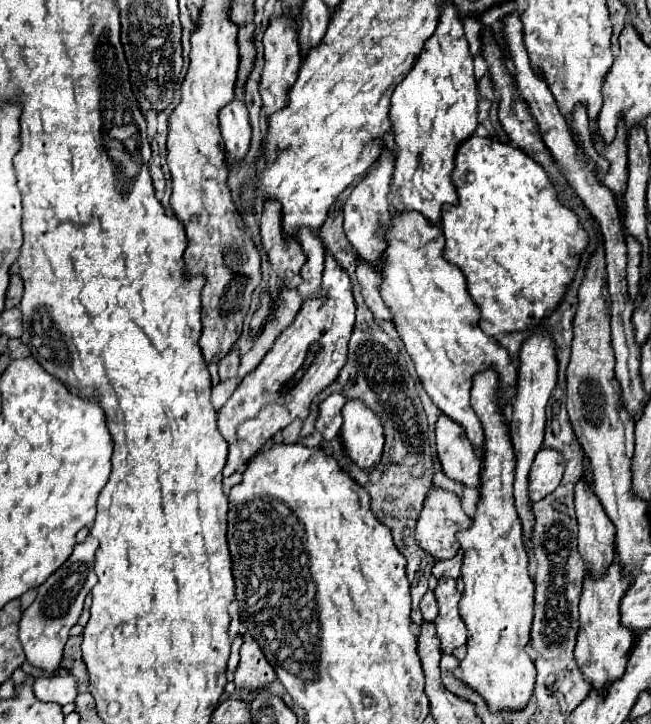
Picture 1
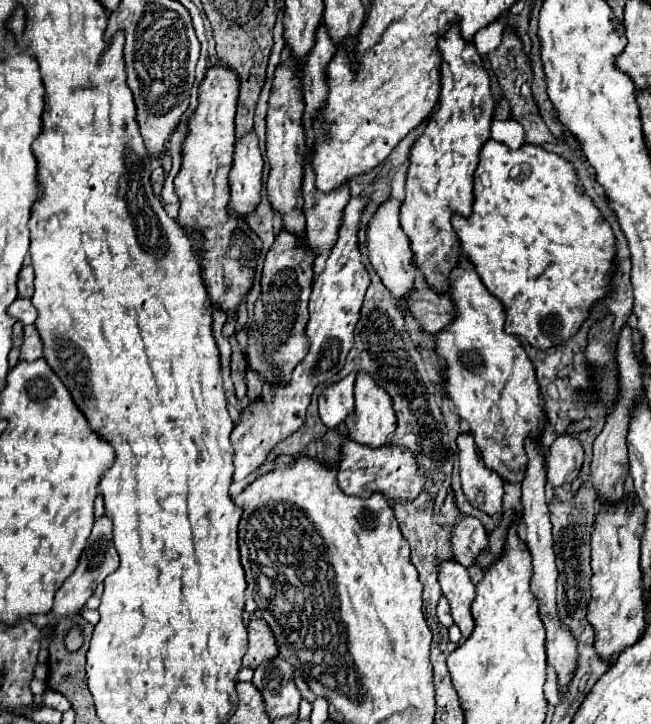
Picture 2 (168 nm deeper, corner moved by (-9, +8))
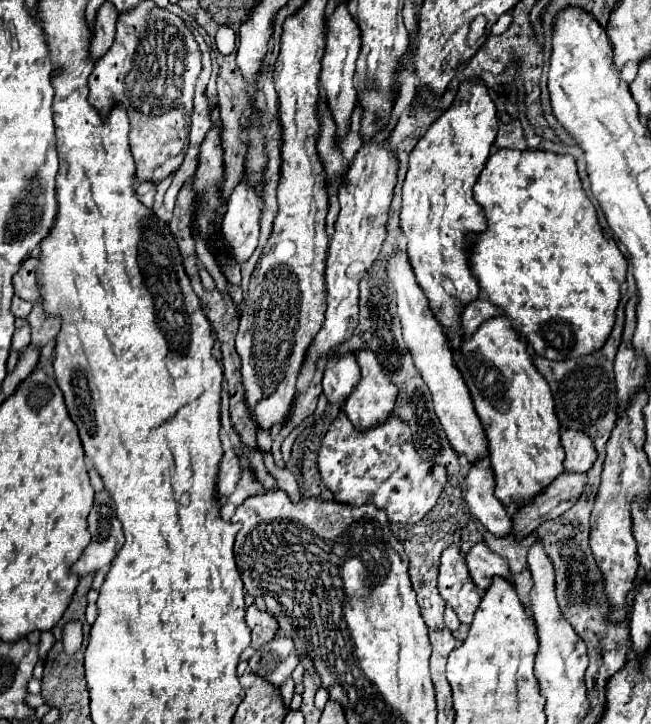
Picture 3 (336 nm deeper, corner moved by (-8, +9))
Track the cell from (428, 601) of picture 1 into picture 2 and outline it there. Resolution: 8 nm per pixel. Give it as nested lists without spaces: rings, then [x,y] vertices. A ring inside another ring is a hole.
[[[440,597],[440,603],[438,603],[438,619],[444,627],[452,627],[454,625],[454,619],[450,615],[450,607],[448,607],[448,601],[446,597]]]

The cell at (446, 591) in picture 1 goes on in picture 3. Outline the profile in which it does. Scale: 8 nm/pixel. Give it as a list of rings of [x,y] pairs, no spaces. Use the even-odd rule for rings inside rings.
[[[447,548],[441,554],[439,566],[439,592],[443,600],[457,612],[461,624],[469,626],[481,602],[481,590],[465,570],[465,556],[457,548]]]

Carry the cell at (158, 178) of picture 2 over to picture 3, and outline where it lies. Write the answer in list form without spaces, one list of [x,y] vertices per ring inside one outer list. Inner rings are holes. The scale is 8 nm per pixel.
[[[139,182],[137,184],[137,194],[139,194],[139,200],[145,204],[145,206],[153,206],[153,198],[155,198],[155,192],[157,192],[157,186],[153,182]]]

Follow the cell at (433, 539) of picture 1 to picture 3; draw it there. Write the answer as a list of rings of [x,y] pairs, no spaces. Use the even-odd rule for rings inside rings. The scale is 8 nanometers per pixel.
[[[477,542],[475,546],[471,546],[465,560],[467,560],[469,574],[471,574],[471,578],[473,578],[473,582],[477,584],[479,590],[489,588],[489,582],[491,582],[493,576],[511,578],[507,560],[503,560],[501,556],[491,552],[485,542]]]

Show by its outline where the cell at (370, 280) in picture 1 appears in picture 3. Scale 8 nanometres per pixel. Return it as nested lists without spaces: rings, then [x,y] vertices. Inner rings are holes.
[[[477,298],[477,300],[469,302],[469,304],[461,310],[461,314],[459,314],[461,332],[463,332],[465,336],[473,334],[473,330],[477,330],[477,326],[479,326],[481,322],[485,322],[487,318],[493,318],[493,316],[497,316],[497,314],[501,314],[497,306],[493,306],[489,300],[479,300],[479,298]]]

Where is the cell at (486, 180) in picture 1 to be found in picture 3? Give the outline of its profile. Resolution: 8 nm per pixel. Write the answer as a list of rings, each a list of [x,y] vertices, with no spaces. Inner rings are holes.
[[[501,148],[495,154],[489,156],[489,160],[485,162],[485,168],[473,188],[473,198],[475,202],[483,208],[485,218],[487,218],[487,230],[481,234],[471,234],[469,240],[469,266],[473,276],[477,278],[479,286],[483,290],[487,290],[489,300],[499,306],[507,316],[511,316],[513,326],[517,328],[517,332],[521,332],[527,342],[533,346],[537,356],[549,358],[549,360],[561,360],[561,358],[577,358],[583,354],[591,354],[593,350],[599,350],[599,346],[603,346],[605,338],[609,336],[609,330],[613,328],[615,322],[615,308],[619,304],[621,298],[621,284],[625,282],[625,272],[627,272],[627,260],[621,254],[621,250],[617,248],[615,240],[611,234],[603,232],[603,228],[599,226],[597,220],[597,212],[595,206],[591,204],[591,200],[587,198],[585,190],[581,188],[581,180],[577,174],[577,166],[575,166],[575,158],[565,154],[555,154],[555,152],[547,152],[547,150],[509,150],[509,148]]]

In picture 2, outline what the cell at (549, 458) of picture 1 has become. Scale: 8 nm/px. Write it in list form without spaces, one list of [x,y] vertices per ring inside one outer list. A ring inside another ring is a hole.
[[[560,435],[550,445],[550,455],[546,461],[548,481],[554,487],[566,485],[578,477],[584,463],[584,449],[582,443],[572,435]]]

